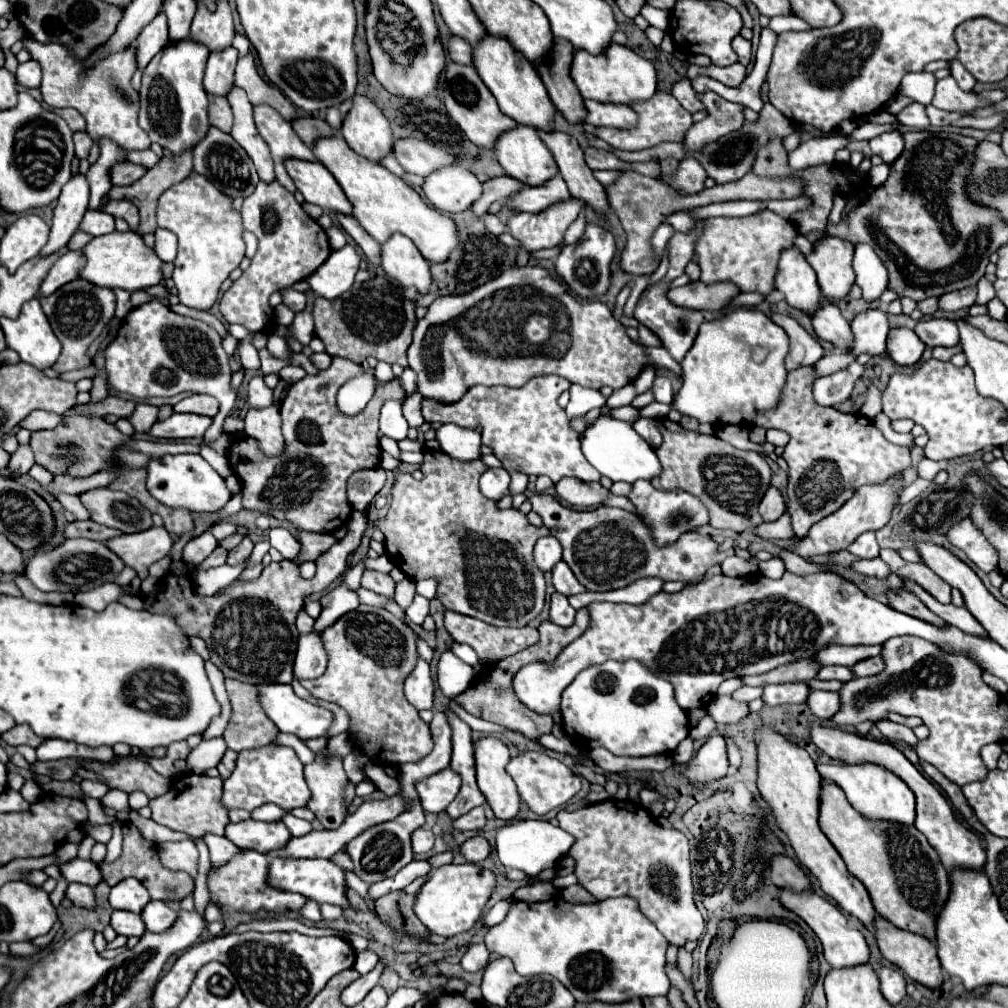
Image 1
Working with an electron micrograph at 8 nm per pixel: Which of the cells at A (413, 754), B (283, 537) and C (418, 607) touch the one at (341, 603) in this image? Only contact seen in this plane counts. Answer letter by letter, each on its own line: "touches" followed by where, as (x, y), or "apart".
A: touches (340, 618)
B: apart
C: apart

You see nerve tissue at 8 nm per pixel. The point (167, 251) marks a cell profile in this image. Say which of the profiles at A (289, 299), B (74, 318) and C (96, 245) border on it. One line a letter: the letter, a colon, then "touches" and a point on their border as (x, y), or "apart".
A: apart
B: apart
C: touches (158, 255)

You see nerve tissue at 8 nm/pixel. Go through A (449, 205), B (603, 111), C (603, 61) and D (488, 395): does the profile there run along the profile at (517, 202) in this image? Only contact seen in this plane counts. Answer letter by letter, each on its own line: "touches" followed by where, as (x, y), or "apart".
A: apart
B: apart
C: apart
D: apart

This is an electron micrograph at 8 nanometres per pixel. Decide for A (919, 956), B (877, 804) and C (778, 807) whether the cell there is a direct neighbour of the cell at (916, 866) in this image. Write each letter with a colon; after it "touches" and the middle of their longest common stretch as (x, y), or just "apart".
A: touches (906, 929)
B: touches (861, 812)
C: touches (840, 854)

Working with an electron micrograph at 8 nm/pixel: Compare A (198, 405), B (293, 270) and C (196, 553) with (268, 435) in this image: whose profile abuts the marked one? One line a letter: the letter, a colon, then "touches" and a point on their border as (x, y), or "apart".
A: apart
B: apart
C: apart

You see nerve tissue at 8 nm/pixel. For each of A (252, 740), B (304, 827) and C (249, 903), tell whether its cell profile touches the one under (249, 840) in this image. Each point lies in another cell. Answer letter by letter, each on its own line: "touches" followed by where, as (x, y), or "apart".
A: apart
B: touches (287, 827)
C: touches (254, 850)

